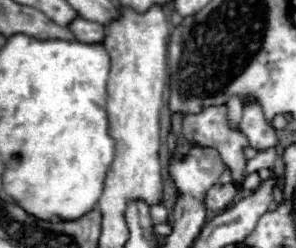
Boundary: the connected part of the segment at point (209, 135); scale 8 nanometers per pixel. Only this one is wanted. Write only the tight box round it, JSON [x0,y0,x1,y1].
[184,105,248,185]

